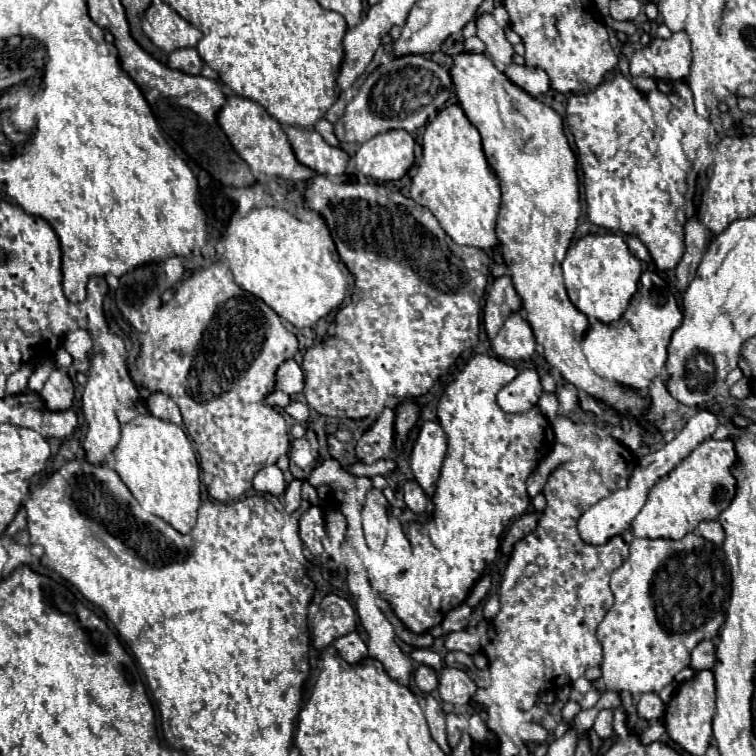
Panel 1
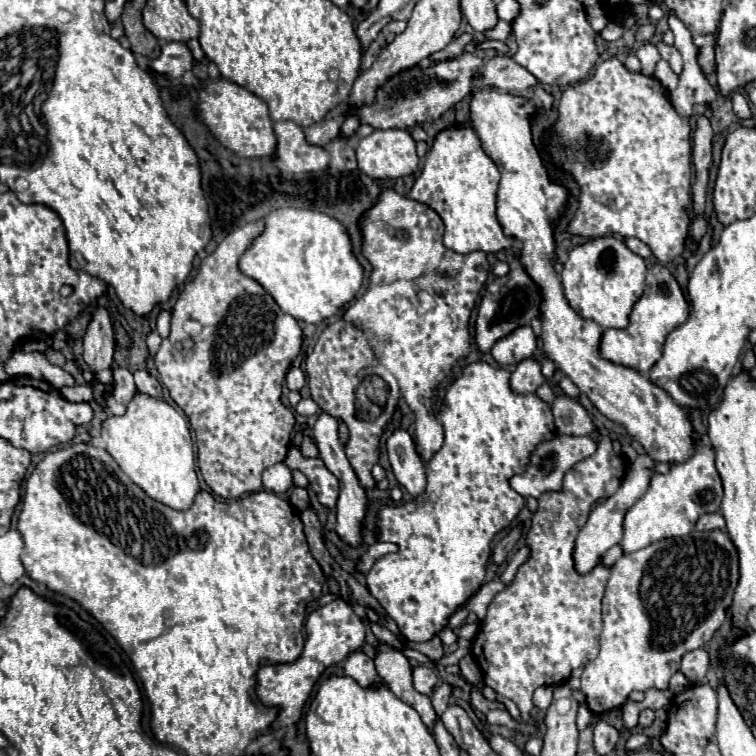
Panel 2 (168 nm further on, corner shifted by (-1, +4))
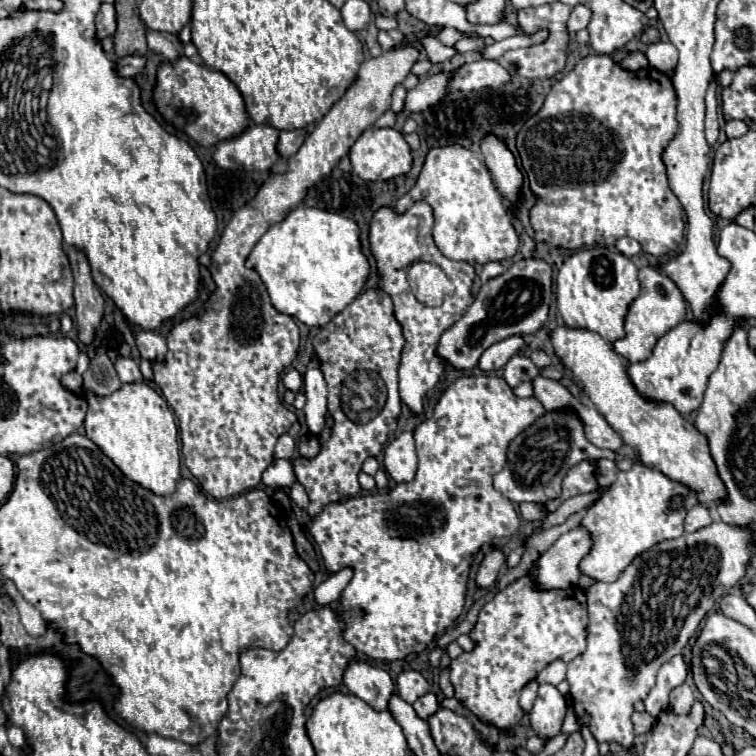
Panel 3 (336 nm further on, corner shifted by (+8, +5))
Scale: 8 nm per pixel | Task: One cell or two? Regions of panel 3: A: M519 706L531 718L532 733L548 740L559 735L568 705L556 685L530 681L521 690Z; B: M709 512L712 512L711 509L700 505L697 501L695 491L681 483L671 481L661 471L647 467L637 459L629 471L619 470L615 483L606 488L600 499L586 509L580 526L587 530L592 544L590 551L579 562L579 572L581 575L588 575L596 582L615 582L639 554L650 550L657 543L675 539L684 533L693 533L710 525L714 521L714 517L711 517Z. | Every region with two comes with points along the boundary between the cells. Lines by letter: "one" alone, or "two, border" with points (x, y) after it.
A: two, border (540, 683), (536, 690), (533, 704), (526, 716)
B: two, border (698, 502), (684, 516), (684, 532)

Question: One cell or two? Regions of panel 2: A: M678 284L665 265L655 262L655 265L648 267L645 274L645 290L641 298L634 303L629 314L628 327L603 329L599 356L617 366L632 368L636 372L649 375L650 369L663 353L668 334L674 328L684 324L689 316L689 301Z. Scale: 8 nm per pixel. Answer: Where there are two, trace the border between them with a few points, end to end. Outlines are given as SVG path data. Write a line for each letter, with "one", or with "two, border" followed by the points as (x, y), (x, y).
A: one

